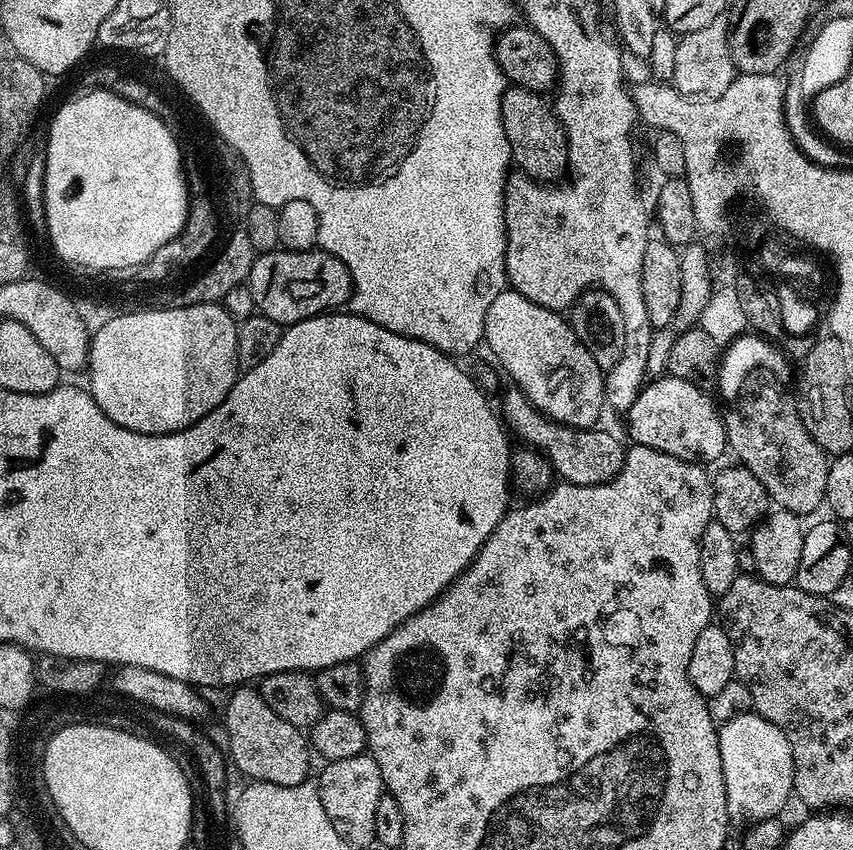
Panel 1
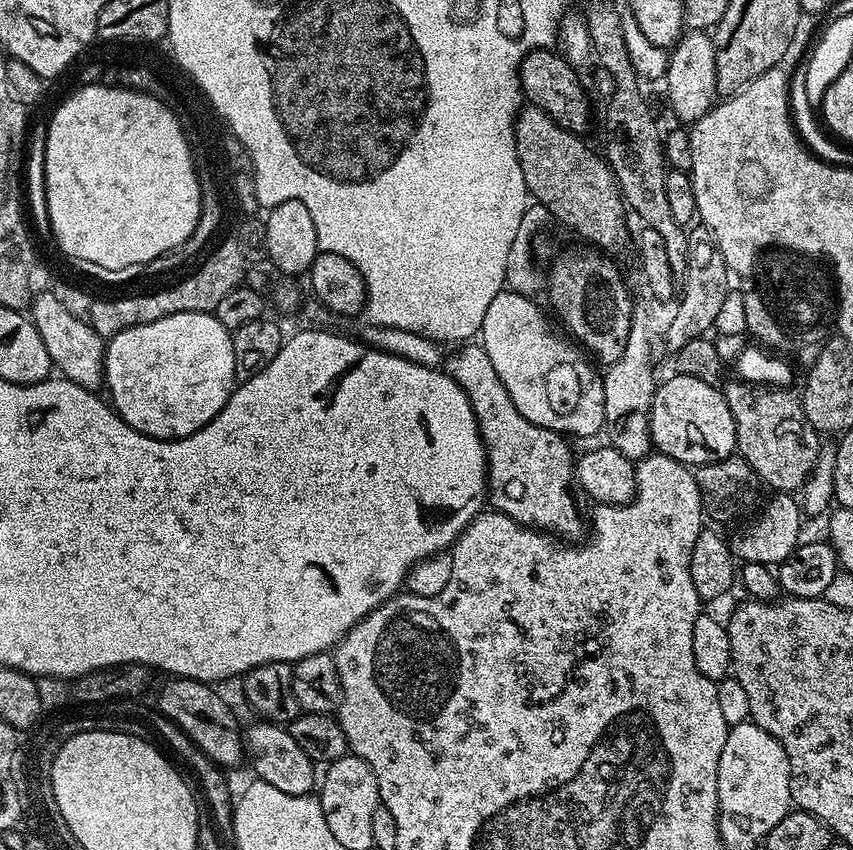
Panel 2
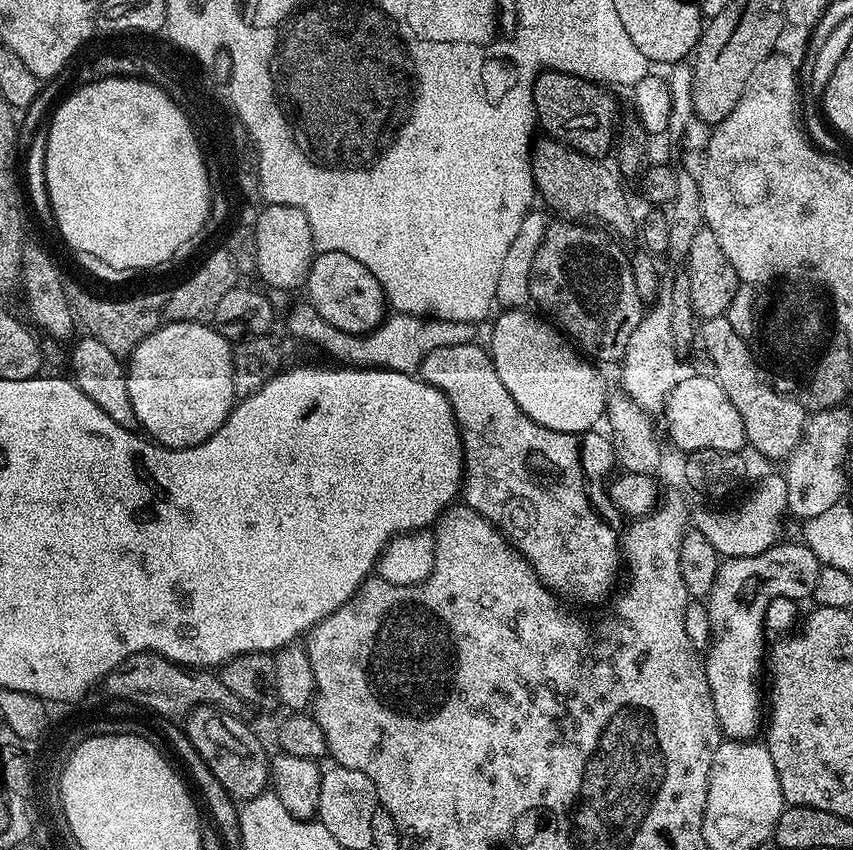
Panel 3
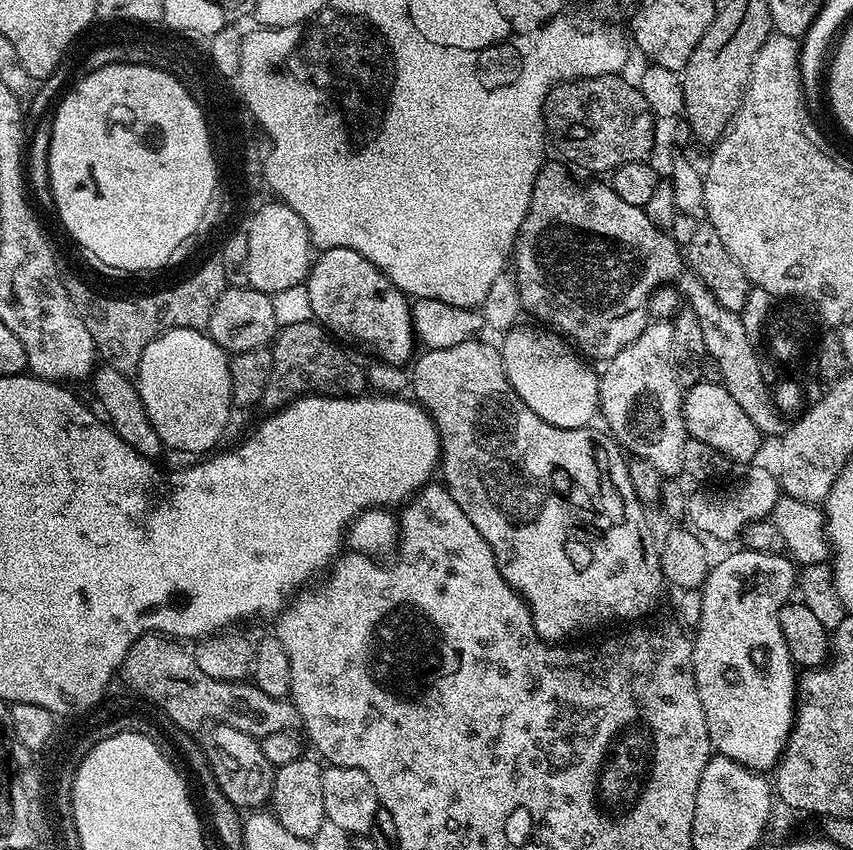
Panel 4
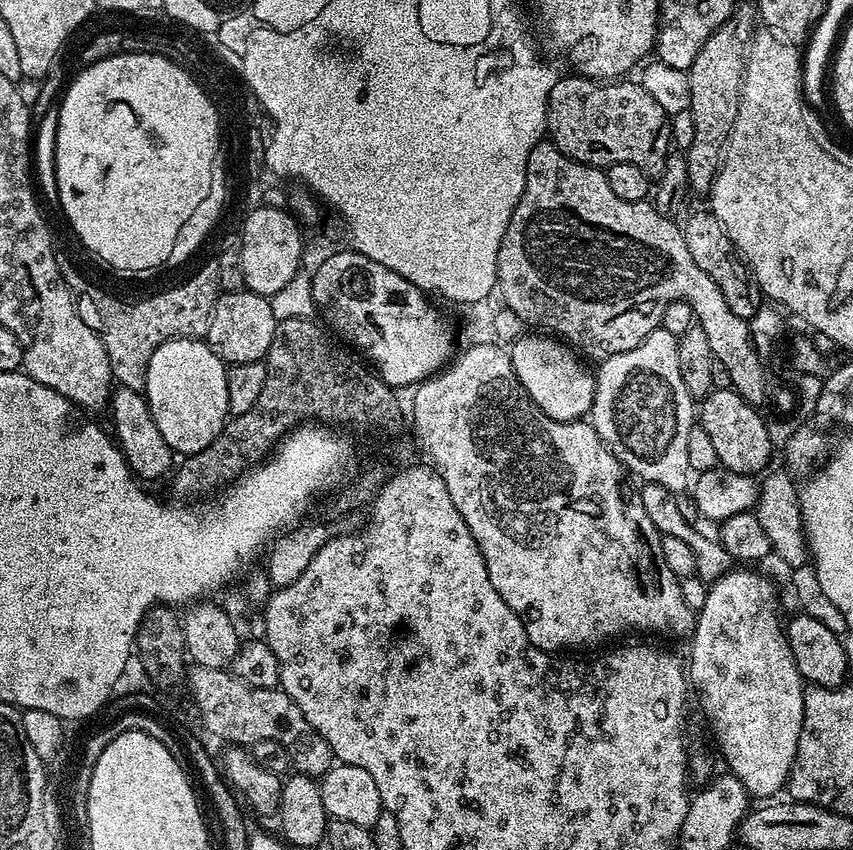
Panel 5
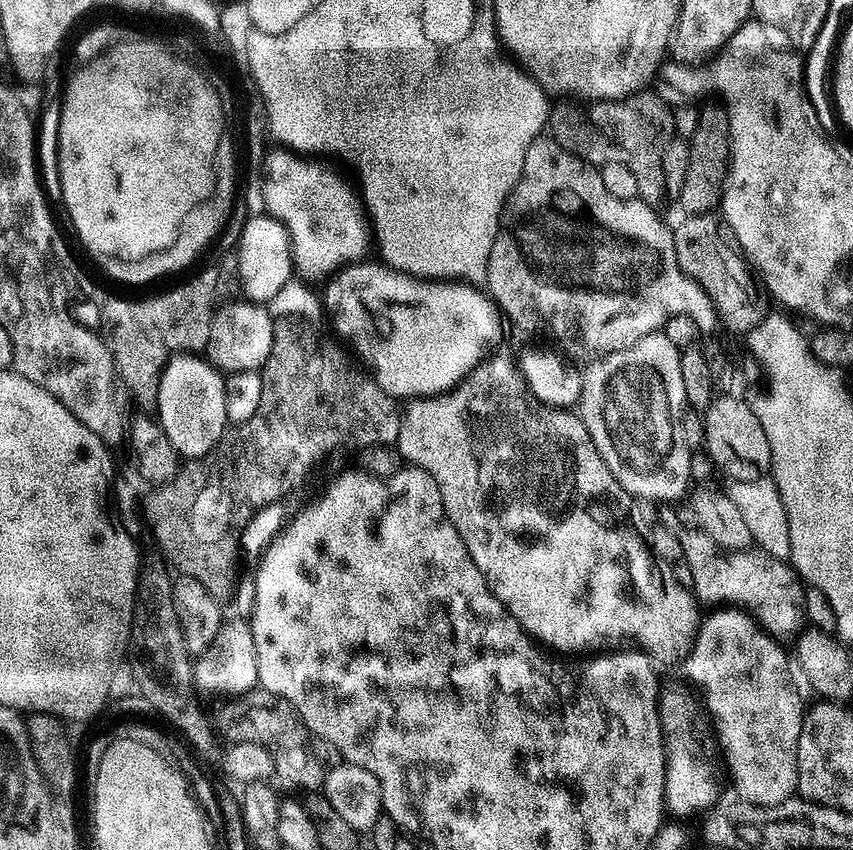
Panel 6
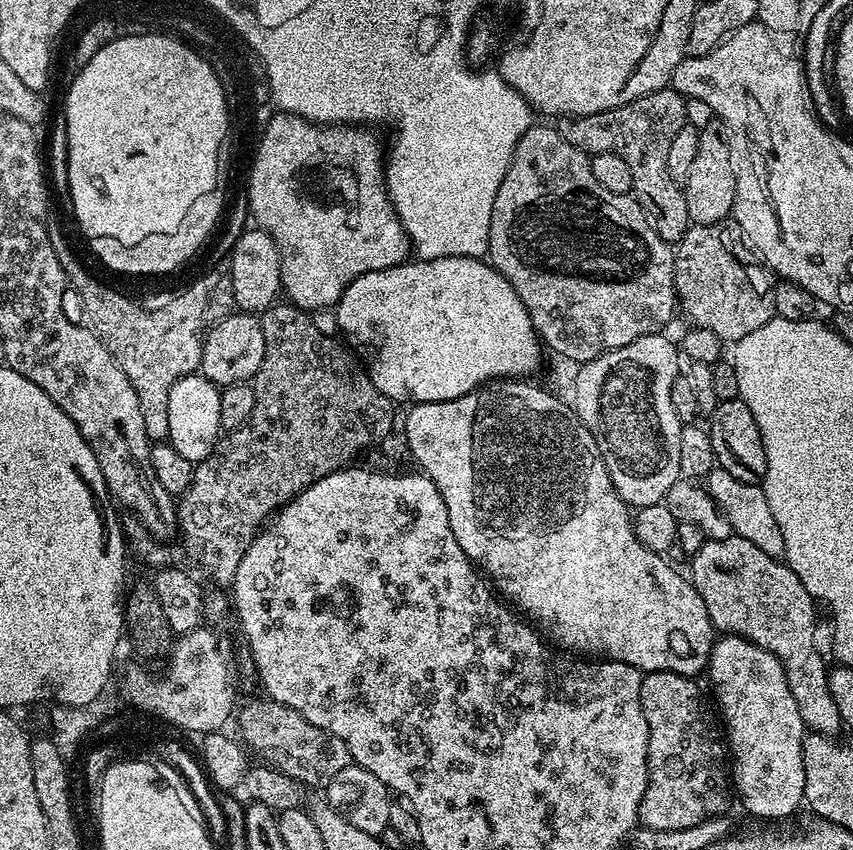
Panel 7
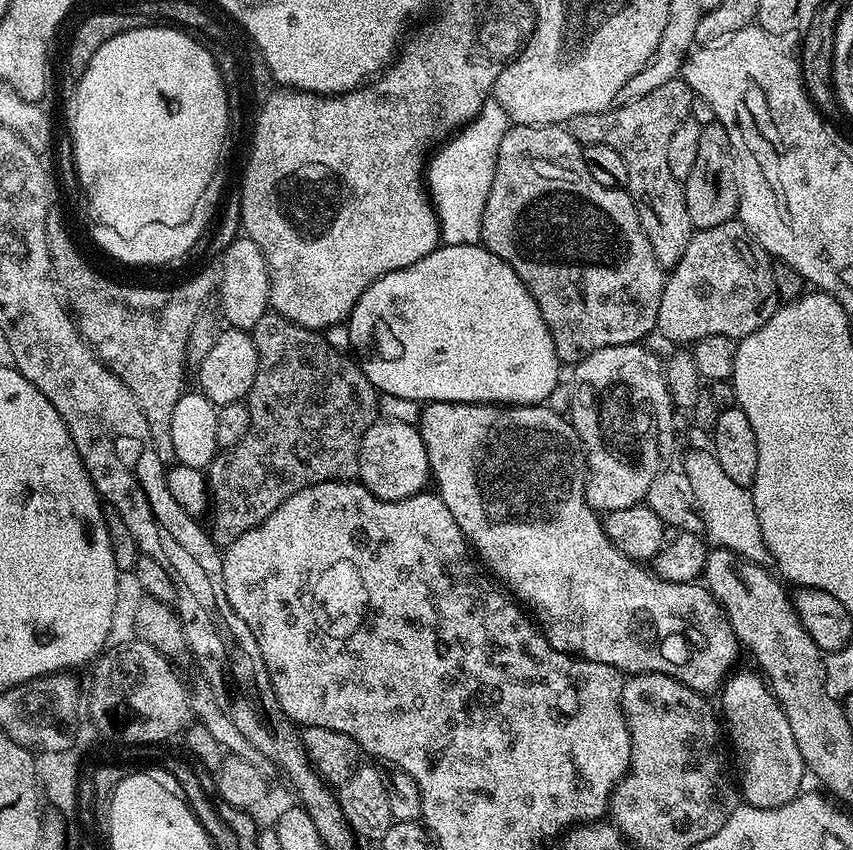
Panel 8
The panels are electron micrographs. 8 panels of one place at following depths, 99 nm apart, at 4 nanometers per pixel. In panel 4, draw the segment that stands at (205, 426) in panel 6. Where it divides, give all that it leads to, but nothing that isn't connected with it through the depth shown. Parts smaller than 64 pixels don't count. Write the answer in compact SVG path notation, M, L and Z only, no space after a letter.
M171 328L154 338L150 346L146 346L138 369L138 387L142 402L146 406L146 414L154 430L158 430L158 438L165 449L208 454L217 447L215 444L223 438L224 427L227 426L232 412L234 413L230 394L229 359L229 353L217 346L211 336L194 328Z

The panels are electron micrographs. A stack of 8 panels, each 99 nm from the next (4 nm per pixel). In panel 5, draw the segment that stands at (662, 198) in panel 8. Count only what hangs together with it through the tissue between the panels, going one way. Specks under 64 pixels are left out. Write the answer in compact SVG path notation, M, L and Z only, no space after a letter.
M571 74L561 75L554 82L548 99L548 118L546 132L553 144L562 154L574 158L578 162L588 164L591 168L607 170L618 162L630 162L630 166L638 166L647 172L649 177L659 177L664 168L664 159L670 154L668 139L672 136L670 117L667 112L646 94L639 82L621 78L611 82L590 80L586 76Z

